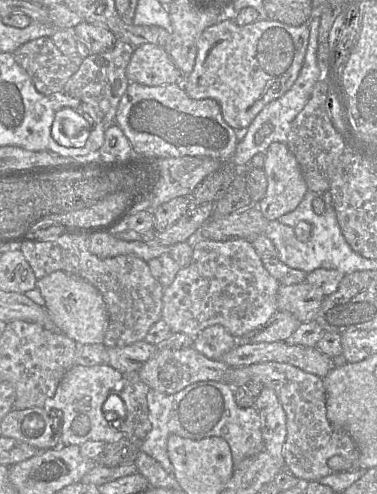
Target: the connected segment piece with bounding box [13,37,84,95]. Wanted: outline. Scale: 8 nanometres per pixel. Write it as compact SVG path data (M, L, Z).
M40 37L20 46L13 53L16 62L29 74L35 88L44 95L64 92L68 79L84 58L77 53L64 55L50 37Z

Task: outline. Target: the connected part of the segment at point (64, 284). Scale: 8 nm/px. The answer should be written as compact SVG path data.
M55 271L38 279L36 288L39 289L43 296L45 309L59 332L73 339L77 344L100 344L103 342L108 327L108 311L102 295L91 283L73 274L64 271Z

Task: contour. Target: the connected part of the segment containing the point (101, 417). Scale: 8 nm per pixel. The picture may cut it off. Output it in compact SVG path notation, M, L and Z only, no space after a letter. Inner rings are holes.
M109 364L94 366L74 365L64 375L59 383L55 395L47 399L44 409L50 413L52 410L62 412L62 445L82 445L86 441L102 441L113 443L119 441L126 434L118 427L122 426L117 416L117 408L109 413L103 412L105 402L114 398L115 392L122 382L122 373Z

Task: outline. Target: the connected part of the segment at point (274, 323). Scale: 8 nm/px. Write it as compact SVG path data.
M277 311L267 323L246 335L239 343L247 341L278 342L285 341L299 327L299 320L288 311Z

